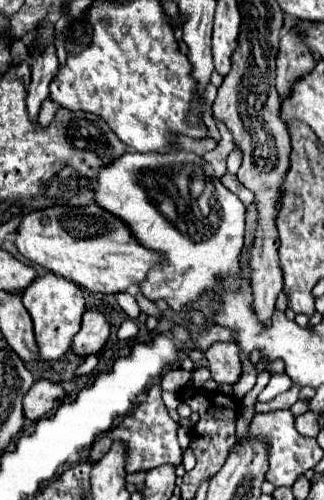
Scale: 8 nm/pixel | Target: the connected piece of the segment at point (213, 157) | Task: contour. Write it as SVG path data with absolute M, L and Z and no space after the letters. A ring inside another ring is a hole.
M217 123L217 127L221 131L221 143L213 151L205 153L203 159L213 165L213 171L217 175L217 179L221 179L221 175L225 175L225 159L233 151L233 137L231 137L231 133L227 131L227 127L223 123Z

